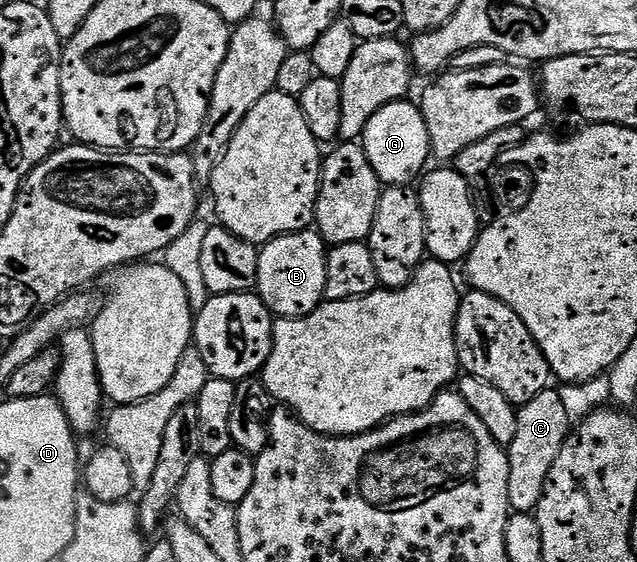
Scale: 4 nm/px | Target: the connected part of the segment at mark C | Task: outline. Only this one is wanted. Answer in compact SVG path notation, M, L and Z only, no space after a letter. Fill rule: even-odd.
M556 387L544 389L542 395L534 395L530 403L517 408L516 414L518 431L514 434L514 443L506 446L510 467L508 503L517 513L532 513L540 506L550 469L554 467L562 447L568 442L570 422L566 406L562 404L562 395Z

